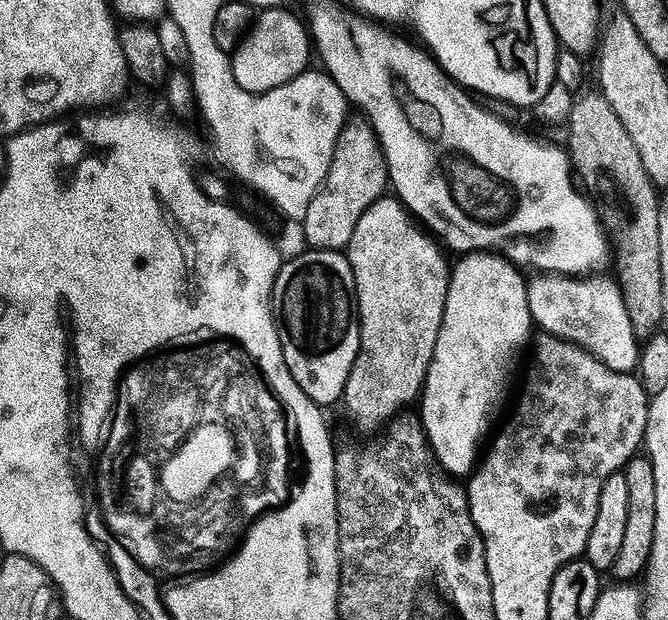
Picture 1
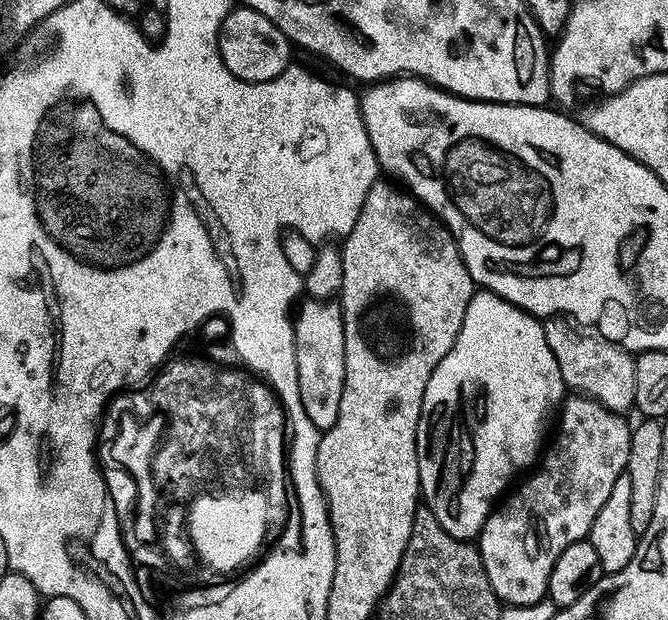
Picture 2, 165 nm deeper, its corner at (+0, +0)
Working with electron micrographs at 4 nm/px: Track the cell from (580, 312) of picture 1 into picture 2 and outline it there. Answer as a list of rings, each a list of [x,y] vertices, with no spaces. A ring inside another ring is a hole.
[[[564,318],[545,319],[543,326],[546,343],[550,345],[550,350],[554,350],[554,358],[558,358],[564,383],[573,393],[589,396],[599,402],[603,408],[609,408],[617,414],[627,413],[627,408],[633,407],[636,365],[633,353],[621,348],[619,344],[613,344],[611,339],[603,335],[591,336],[588,333],[591,331],[577,330]]]

